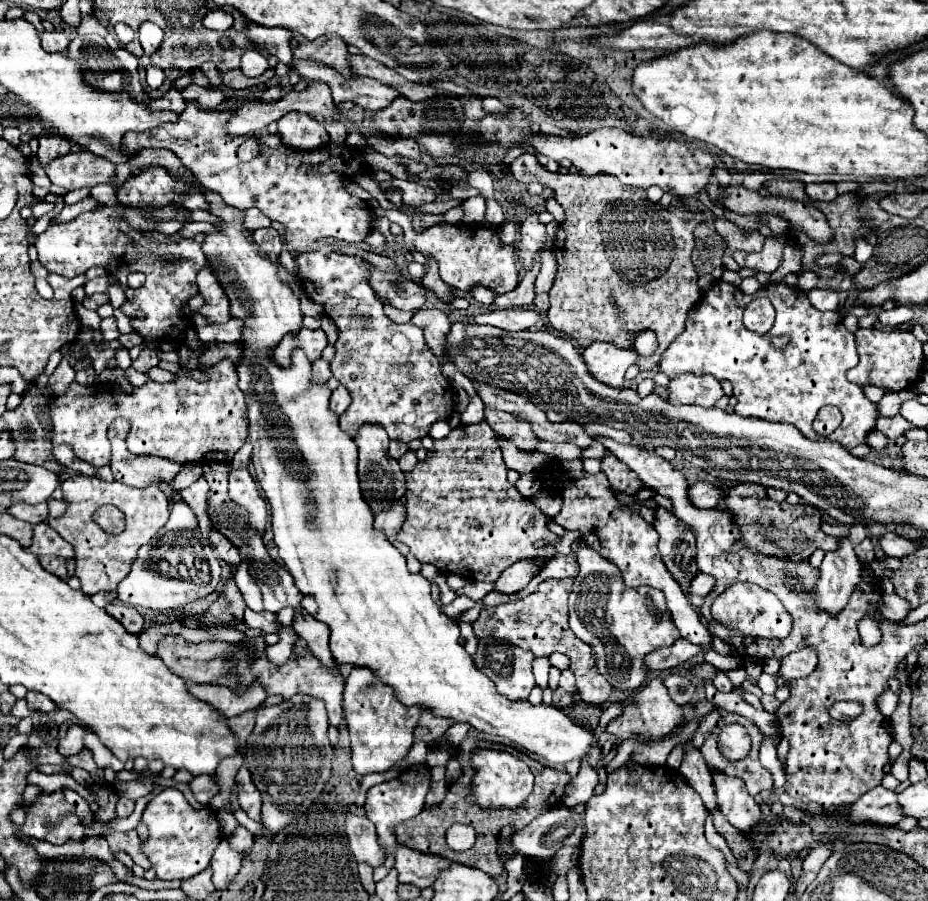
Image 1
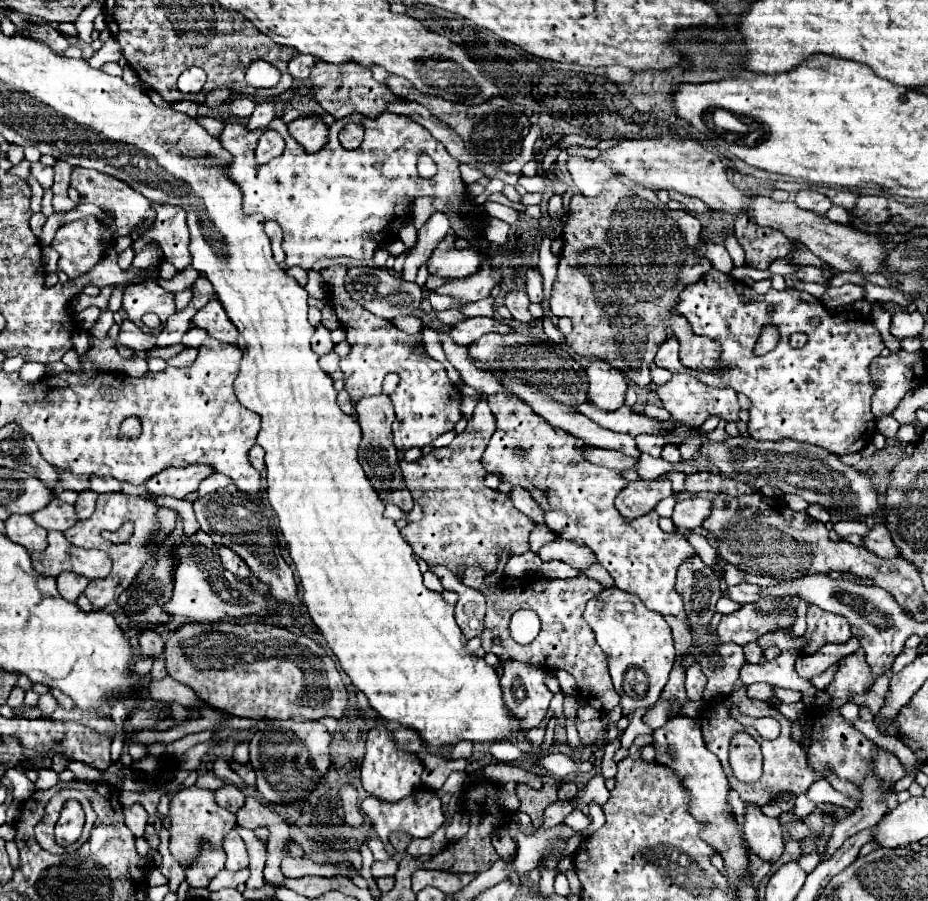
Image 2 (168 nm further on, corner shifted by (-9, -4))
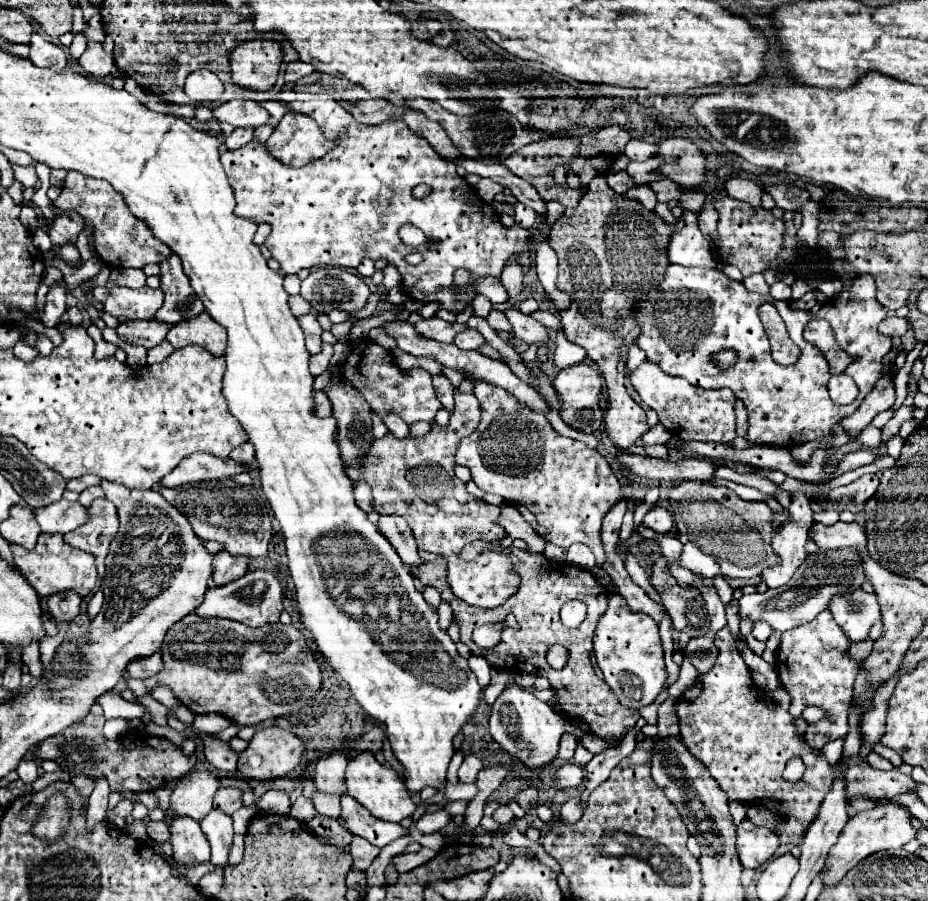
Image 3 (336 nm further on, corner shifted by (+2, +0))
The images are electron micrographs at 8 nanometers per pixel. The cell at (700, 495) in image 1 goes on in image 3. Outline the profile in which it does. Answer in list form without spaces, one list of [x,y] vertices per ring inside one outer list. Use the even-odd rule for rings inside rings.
[[[655,505],[643,519],[643,525],[653,529],[655,533],[669,533],[673,529],[673,513],[667,507]]]

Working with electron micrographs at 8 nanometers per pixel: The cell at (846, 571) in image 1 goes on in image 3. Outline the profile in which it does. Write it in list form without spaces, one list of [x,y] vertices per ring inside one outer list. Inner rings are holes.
[[[827,611],[819,613],[817,621],[795,627],[793,631],[785,631],[781,637],[781,647],[777,655],[777,673],[781,685],[791,695],[789,713],[793,717],[801,717],[805,705],[817,705],[827,711],[827,717],[811,723],[805,733],[807,745],[813,749],[821,749],[827,741],[839,739],[848,732],[849,703],[853,698],[853,686],[860,663],[849,659],[844,654],[849,647],[849,639],[839,629],[835,621],[827,621]],[[825,735],[829,739],[825,739]]]

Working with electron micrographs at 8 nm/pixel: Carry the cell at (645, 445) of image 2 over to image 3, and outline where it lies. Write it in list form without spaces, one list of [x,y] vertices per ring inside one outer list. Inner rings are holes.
[[[655,425],[653,429],[649,429],[649,431],[641,437],[641,443],[643,443],[643,445],[657,445],[657,443],[665,443],[669,437],[671,437],[671,433],[669,433],[667,429],[663,429],[661,425]]]

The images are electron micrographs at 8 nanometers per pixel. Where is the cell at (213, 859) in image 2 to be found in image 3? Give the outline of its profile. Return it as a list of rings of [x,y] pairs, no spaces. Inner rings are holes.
[[[173,817],[171,845],[175,865],[181,869],[193,869],[201,863],[207,863],[211,857],[211,845],[205,833],[197,821],[187,817]]]

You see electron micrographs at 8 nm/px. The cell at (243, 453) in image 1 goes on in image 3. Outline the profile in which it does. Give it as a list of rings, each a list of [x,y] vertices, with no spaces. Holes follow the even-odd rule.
[[[243,443],[239,447],[235,447],[229,455],[233,461],[239,461],[241,465],[253,465],[255,463],[255,449],[251,443]]]

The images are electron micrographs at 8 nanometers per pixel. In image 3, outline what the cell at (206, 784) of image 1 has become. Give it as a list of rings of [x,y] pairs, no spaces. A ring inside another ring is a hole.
[[[221,787],[213,797],[213,809],[223,811],[227,815],[233,815],[241,807],[243,807],[243,803],[241,803],[241,791],[239,789]]]

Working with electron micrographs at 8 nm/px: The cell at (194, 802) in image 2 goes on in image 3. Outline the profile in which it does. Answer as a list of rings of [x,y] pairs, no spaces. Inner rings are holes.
[[[197,771],[179,779],[171,793],[171,811],[179,817],[191,817],[201,821],[213,811],[213,795],[219,789],[215,773]]]

